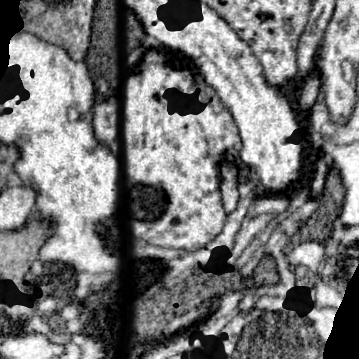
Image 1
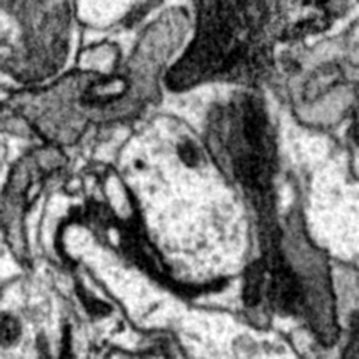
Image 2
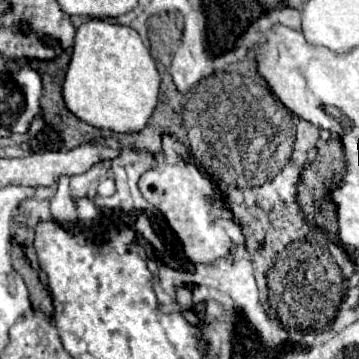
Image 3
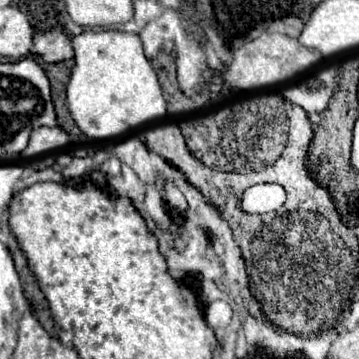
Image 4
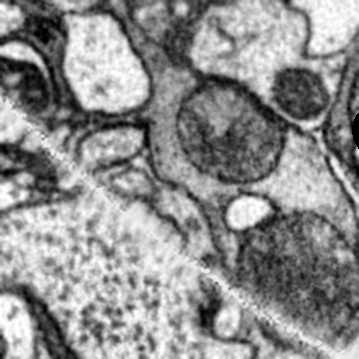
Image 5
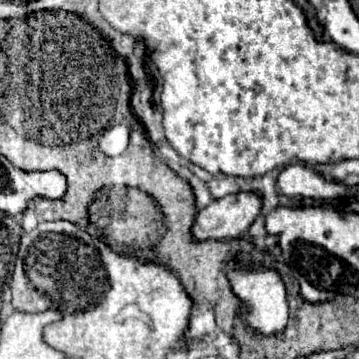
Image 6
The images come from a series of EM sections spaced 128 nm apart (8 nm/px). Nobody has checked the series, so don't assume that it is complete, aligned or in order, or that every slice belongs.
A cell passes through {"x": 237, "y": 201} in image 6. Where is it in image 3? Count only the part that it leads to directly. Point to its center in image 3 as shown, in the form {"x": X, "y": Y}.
{"x": 45, "y": 169}

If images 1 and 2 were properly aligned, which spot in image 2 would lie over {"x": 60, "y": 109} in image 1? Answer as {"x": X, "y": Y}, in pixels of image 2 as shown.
{"x": 328, "y": 214}

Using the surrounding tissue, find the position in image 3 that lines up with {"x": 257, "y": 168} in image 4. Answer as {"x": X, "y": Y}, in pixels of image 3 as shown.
{"x": 262, "y": 182}

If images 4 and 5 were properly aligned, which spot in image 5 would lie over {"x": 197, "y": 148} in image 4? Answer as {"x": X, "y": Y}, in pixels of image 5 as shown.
{"x": 197, "y": 160}

